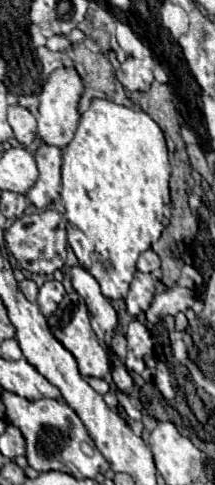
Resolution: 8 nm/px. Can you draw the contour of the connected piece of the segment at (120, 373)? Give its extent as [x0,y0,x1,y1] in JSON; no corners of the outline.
[113,357,133,393]

